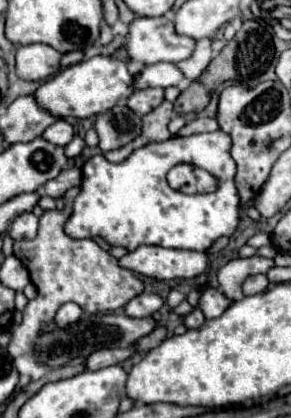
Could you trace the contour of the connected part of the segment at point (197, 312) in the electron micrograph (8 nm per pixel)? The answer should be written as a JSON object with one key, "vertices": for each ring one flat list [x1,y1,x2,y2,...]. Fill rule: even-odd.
{"vertices":[[194,308,186,318,184,318,184,324,186,324,186,328,200,328,202,324,204,324,204,314,202,314,202,310,200,308]]}

